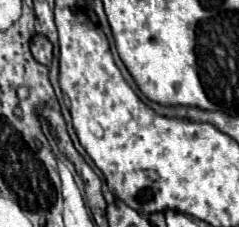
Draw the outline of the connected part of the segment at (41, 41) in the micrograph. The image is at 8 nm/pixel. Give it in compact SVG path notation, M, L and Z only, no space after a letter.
M36 33L36 35L32 37L30 51L32 51L32 55L34 55L36 61L40 61L40 63L44 63L44 65L50 65L50 61L52 61L52 43L50 43L44 35Z

